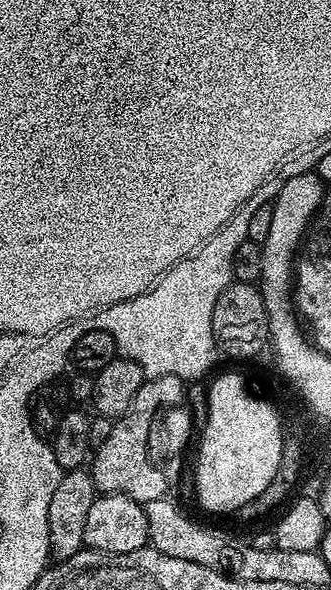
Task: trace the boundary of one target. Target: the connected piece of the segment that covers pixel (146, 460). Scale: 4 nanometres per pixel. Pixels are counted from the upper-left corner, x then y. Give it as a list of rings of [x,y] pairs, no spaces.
[[[161,375],[160,377],[147,377],[146,380],[144,380],[144,383],[142,387],[137,391],[137,395],[133,395],[133,403],[129,407],[129,411],[125,414],[123,414],[122,417],[118,418],[112,424],[111,430],[109,431],[109,439],[105,439],[105,443],[101,443],[101,447],[97,450],[94,450],[93,456],[90,458],[89,461],[89,472],[91,474],[91,478],[93,479],[93,483],[95,484],[96,490],[100,494],[105,493],[116,493],[117,495],[125,495],[129,499],[133,499],[134,501],[140,502],[140,503],[146,503],[149,501],[152,501],[153,499],[161,499],[165,496],[165,494],[168,492],[167,489],[167,477],[165,474],[162,473],[160,466],[156,464],[156,462],[152,461],[151,455],[150,455],[150,448],[147,446],[149,443],[149,433],[152,428],[154,428],[157,425],[157,418],[160,416],[161,411],[166,410],[168,407],[172,406],[178,406],[180,402],[183,400],[183,389],[185,389],[185,383],[184,381],[178,377],[177,375]]]

